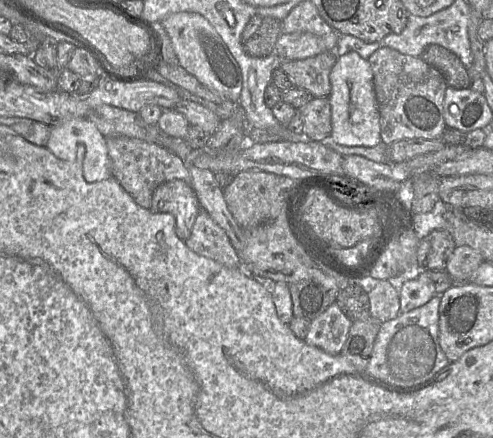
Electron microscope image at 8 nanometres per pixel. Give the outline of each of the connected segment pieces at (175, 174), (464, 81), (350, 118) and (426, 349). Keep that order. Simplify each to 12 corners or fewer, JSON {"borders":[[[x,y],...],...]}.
{"borders":[[[107,137],[112,177],[148,209],[155,189],[188,166],[165,148]],[[438,44],[420,58],[443,75],[447,86],[469,88],[467,69]],[[350,51],[330,75],[331,134],[381,143],[368,60]],[[443,294],[382,323],[365,372],[410,392],[451,362]]]}

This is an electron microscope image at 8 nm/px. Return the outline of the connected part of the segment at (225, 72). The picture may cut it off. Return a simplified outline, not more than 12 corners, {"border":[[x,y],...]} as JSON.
{"border":[[179,12],[159,26],[178,65],[239,102],[240,67],[207,19]]}

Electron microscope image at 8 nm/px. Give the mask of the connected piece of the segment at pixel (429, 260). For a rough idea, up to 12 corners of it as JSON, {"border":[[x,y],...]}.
{"border":[[446,229],[420,239],[417,269],[444,271],[456,244]]}

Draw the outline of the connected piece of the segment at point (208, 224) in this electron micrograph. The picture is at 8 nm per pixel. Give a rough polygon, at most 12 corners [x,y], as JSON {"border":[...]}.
{"border":[[200,211],[185,242],[229,268],[241,264],[226,232]]}

